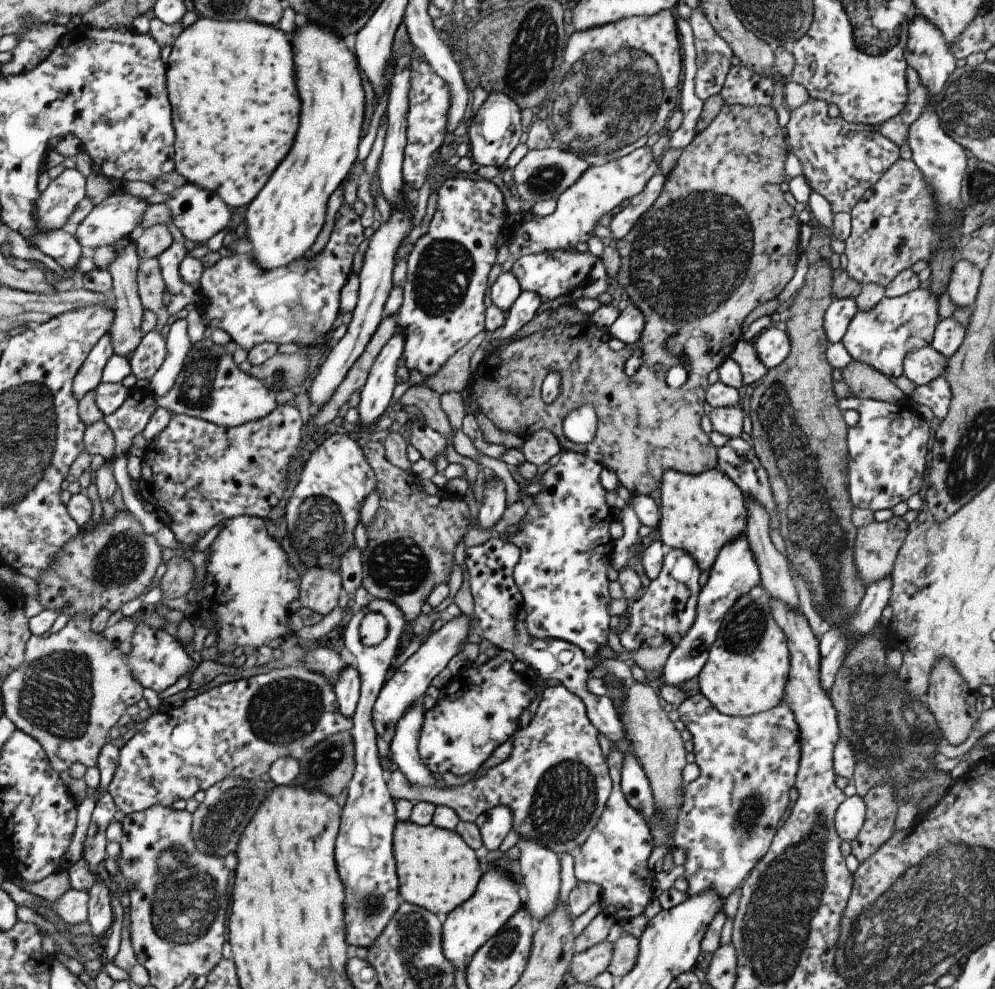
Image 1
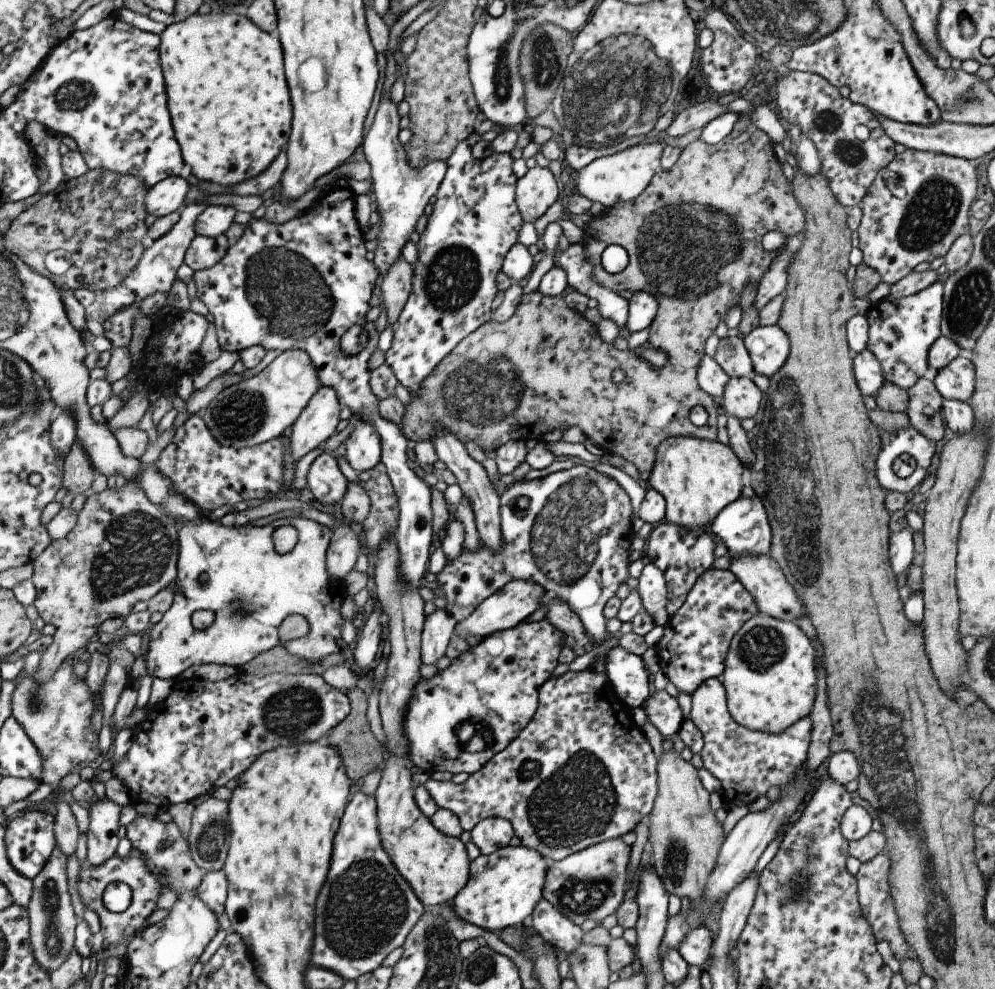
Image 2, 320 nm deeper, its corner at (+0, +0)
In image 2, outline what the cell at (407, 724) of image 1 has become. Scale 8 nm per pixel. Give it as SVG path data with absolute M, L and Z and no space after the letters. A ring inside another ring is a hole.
M436 608L424 616L420 636L421 664L435 666L437 660L445 654L445 647L453 634L456 620L445 609Z

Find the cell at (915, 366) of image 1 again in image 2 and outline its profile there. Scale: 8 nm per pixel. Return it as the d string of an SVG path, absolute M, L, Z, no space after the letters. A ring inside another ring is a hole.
M955 357L951 362L947 363L945 368L936 371L933 384L943 399L955 399L956 401L967 402L974 391L973 363L963 357Z

